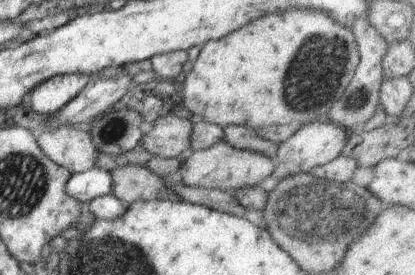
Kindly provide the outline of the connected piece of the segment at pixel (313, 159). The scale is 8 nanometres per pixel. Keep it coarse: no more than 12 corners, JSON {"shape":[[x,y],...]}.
{"shape":[[328,120],[303,125],[278,146],[279,177],[334,161],[349,131]]}

